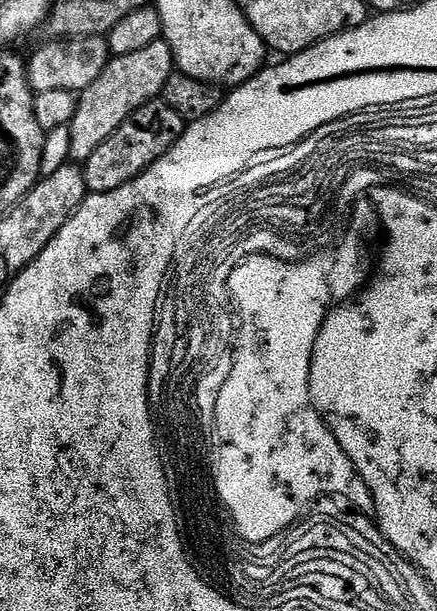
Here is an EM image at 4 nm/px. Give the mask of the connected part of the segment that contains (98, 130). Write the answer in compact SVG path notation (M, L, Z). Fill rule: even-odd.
M162 38L153 42L153 46L145 46L145 50L137 50L137 54L108 60L103 73L78 97L79 108L69 125L71 160L86 163L101 142L109 139L144 102L152 99L151 91L162 93L166 89L175 71L175 56Z

